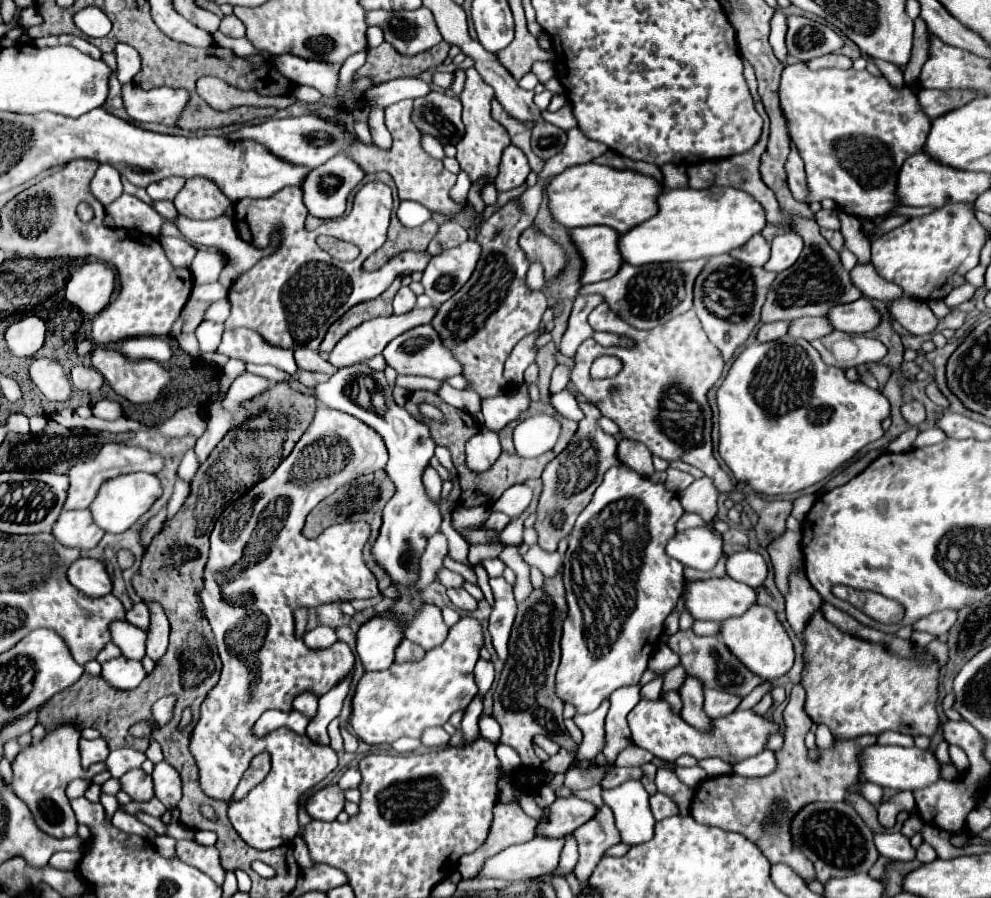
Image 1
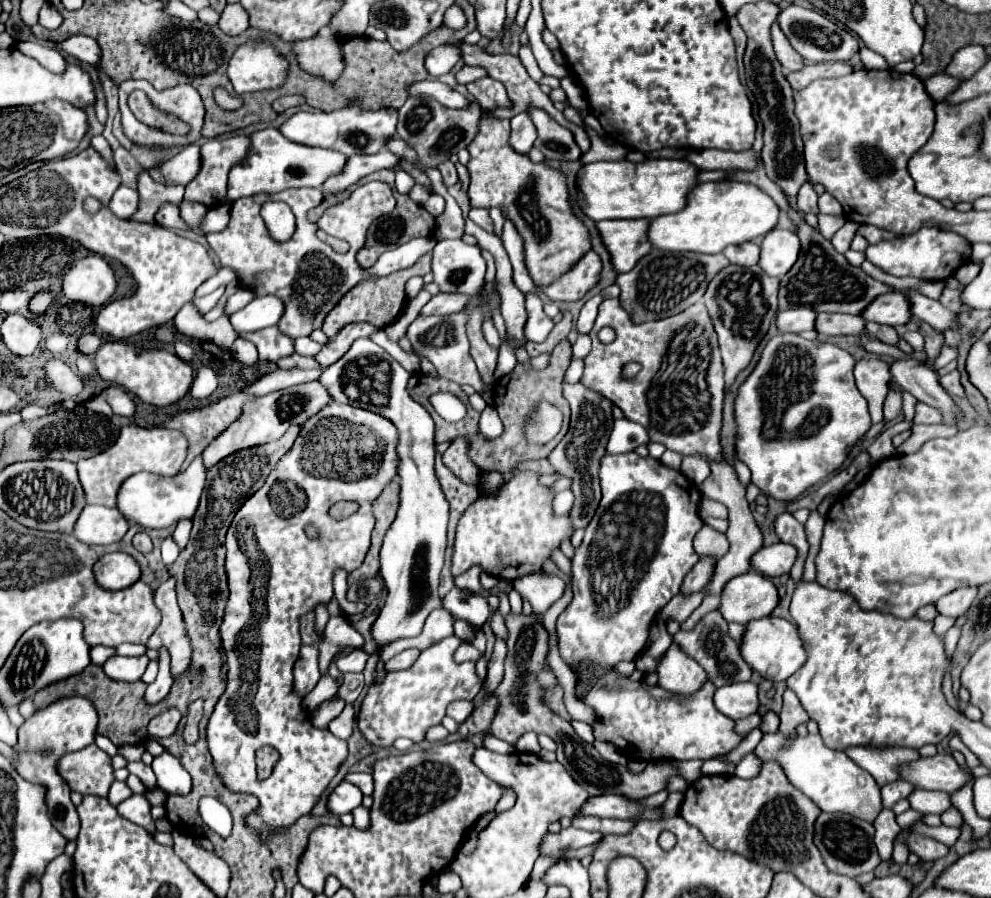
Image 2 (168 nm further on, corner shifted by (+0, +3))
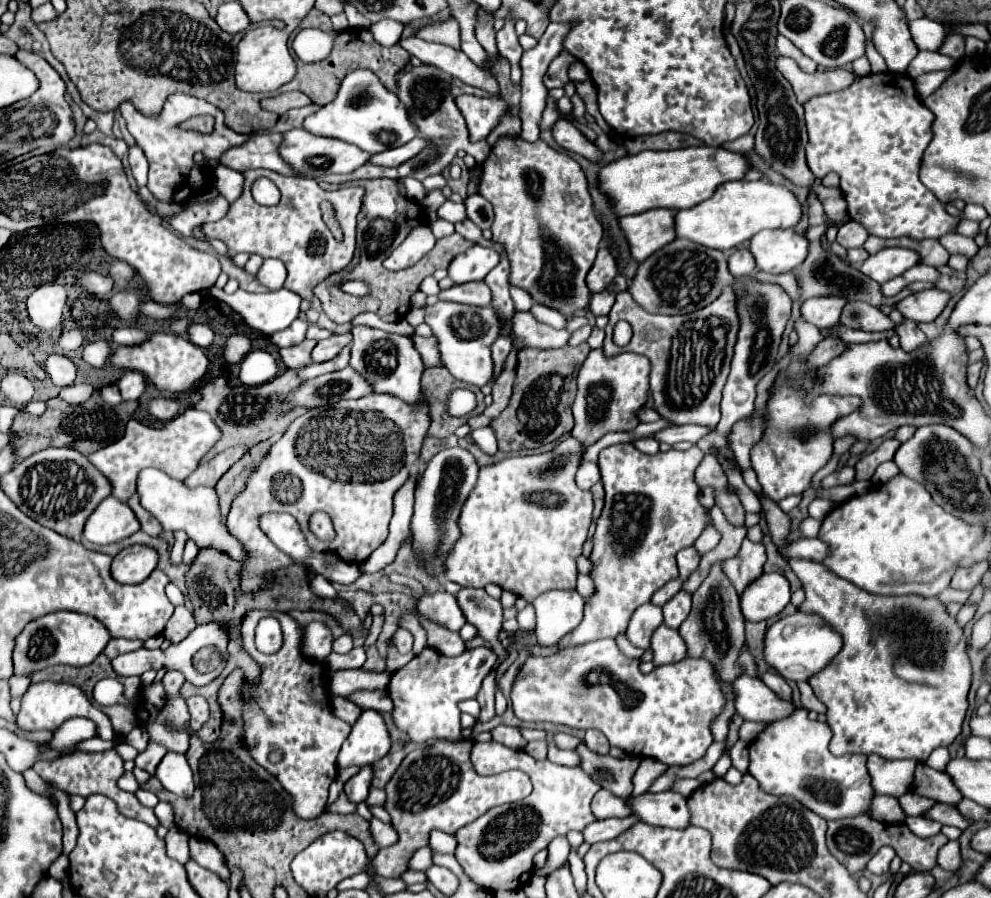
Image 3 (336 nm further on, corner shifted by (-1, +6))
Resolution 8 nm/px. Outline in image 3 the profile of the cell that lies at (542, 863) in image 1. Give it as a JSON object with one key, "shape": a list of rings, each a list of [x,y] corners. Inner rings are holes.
{"shape":[[[629,816],[625,820],[617,820],[617,818],[595,820],[593,824],[585,826],[583,836],[585,836],[587,844],[595,844],[595,842],[603,842],[603,840],[613,840],[615,836],[619,836],[621,832],[631,828],[635,822],[639,822],[635,816]]]}

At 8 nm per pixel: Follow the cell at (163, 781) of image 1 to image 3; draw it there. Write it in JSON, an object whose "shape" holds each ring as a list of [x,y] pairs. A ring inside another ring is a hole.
{"shape":[[[167,752],[163,756],[163,760],[159,762],[159,766],[155,770],[155,776],[159,778],[159,782],[169,792],[173,792],[177,796],[183,796],[183,798],[193,796],[195,791],[193,774],[191,774],[191,768],[189,768],[183,754]]]}

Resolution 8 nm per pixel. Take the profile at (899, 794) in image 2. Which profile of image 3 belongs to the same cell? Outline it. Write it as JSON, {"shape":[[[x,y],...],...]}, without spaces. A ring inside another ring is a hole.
{"shape":[[[921,762],[917,764],[917,772],[915,772],[915,778],[913,778],[911,790],[917,792],[919,796],[931,798],[935,802],[951,804],[951,806],[957,806],[963,800],[961,792],[953,786],[949,774],[933,770],[933,768],[929,768],[927,764],[921,764]]]}

